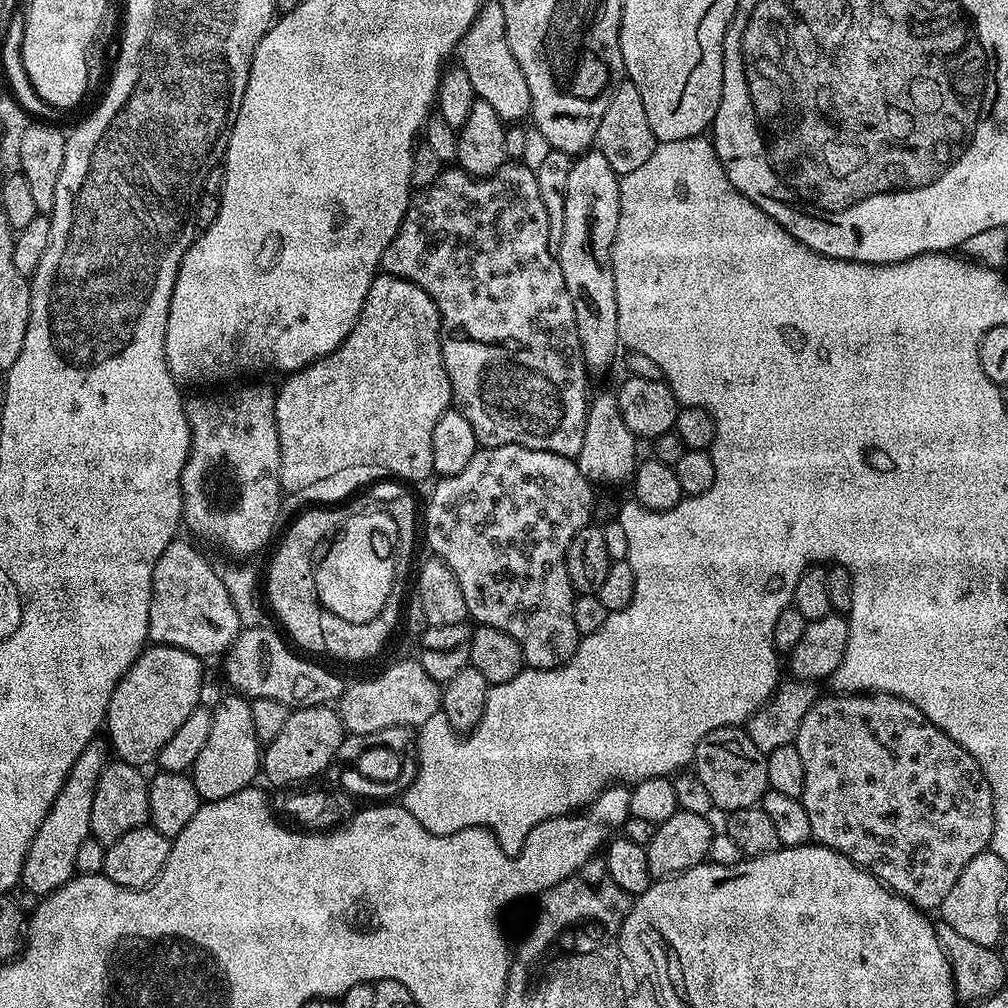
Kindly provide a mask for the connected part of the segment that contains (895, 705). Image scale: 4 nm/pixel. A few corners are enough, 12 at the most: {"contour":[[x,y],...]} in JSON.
{"contour":[[821,695],[794,741],[812,840],[921,910],[994,798],[897,696]]}

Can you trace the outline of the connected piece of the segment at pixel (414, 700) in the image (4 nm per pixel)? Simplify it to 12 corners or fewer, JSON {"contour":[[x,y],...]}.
{"contour":[[419,659],[349,683],[345,733],[419,729],[441,685]]}

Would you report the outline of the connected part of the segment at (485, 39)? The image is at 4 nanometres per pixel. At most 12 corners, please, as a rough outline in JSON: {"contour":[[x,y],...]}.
{"contour":[[485,3],[458,62],[498,118],[523,121],[530,86],[510,54],[506,18]]}

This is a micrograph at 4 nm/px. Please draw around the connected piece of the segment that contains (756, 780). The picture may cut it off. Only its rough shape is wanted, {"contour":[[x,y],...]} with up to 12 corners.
{"contour":[[743,727],[698,742],[694,771],[713,809],[755,808],[766,753]]}

